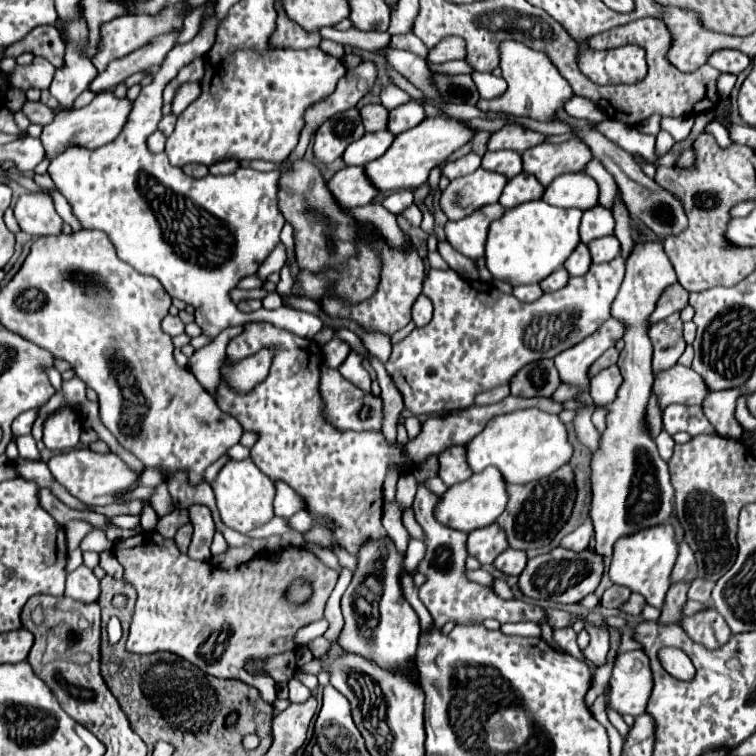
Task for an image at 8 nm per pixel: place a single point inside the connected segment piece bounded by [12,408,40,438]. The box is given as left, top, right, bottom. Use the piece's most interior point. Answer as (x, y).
(22, 425)

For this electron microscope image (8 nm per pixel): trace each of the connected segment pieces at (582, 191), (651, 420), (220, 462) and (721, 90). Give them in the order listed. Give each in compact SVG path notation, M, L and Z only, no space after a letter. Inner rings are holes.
M586 172L558 176L544 192L542 200L556 208L590 210L598 204L598 184Z
M654 396L650 398L650 404L648 404L646 422L648 422L650 434L652 434L652 436L658 436L658 432L662 430L662 410L658 408L658 404L656 404L656 398L654 398Z
M224 454L211 466L209 466L204 472L204 479L206 482L211 483L217 476L218 472L222 469L222 466L228 462L230 458Z
M720 74L718 76L718 96L720 98L728 98L732 88L736 84L736 76L734 74Z

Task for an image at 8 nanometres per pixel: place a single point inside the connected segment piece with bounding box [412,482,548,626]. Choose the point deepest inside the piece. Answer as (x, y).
(448, 594)

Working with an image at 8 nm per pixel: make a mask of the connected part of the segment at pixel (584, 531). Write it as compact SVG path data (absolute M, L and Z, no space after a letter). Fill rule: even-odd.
M586 520L586 522L584 522L582 526L578 526L572 534L568 534L568 536L560 542L560 546L562 546L562 548L568 548L568 550L572 550L572 552L582 552L582 550L588 548L590 538L592 538L592 522Z

